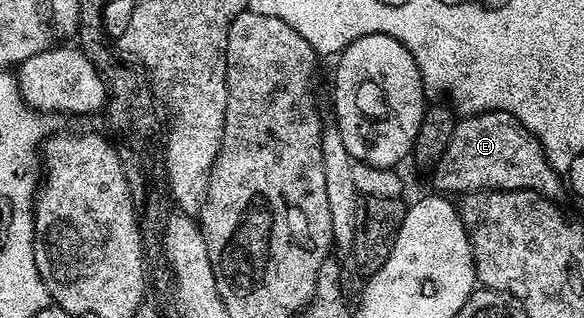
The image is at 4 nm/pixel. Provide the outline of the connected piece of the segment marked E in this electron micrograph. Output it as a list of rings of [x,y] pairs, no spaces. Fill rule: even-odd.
[[[487,109],[485,113],[461,116],[450,139],[450,147],[446,147],[432,171],[432,181],[444,195],[476,193],[480,189],[523,187],[556,199],[566,189],[561,174],[548,162],[540,140],[514,115],[501,109]]]

